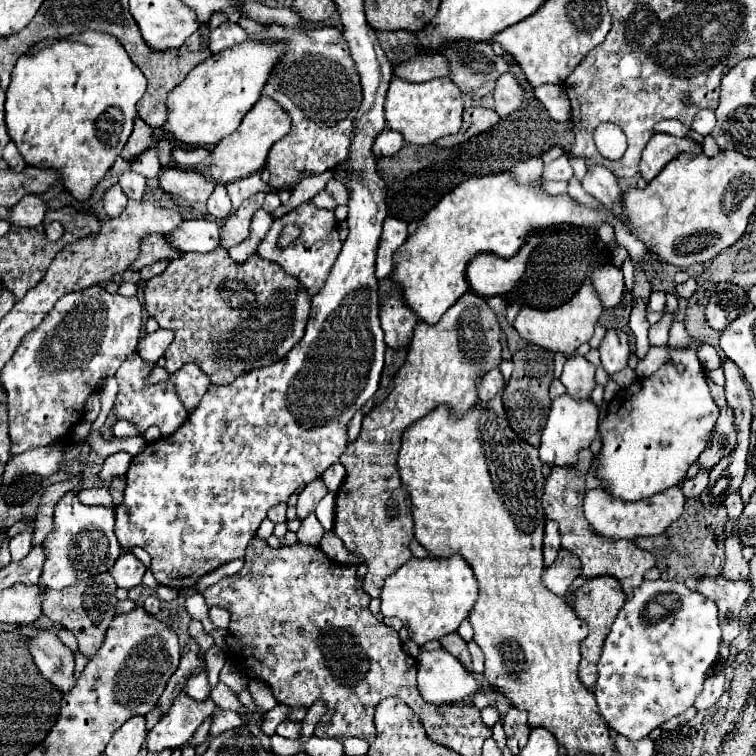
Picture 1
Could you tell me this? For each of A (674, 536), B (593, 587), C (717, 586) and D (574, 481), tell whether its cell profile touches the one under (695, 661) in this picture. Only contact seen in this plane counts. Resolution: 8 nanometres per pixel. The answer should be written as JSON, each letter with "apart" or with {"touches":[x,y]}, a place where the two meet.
{"A":{"touches":[672,579]},"B":{"touches":[603,643]},"C":{"touches":[717,609]},"D":{"touches":[635,588]}}

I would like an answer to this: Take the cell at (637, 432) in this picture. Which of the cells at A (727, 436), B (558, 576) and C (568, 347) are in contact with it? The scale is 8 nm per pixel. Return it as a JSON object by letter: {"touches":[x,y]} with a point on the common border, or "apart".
{"A":{"touches":[710,435]},"B":"apart","C":"apart"}

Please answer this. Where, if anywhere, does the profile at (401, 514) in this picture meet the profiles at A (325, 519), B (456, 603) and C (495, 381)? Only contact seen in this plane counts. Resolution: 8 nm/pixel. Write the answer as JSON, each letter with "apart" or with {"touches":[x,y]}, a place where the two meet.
{"A":{"touches":[334,512]},"B":{"touches":[397,568]},"C":{"touches":[478,380]}}

